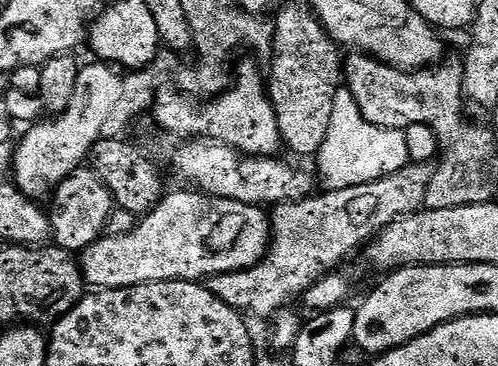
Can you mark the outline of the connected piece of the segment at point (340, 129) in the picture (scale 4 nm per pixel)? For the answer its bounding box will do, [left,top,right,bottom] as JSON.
[318,89,408,188]

